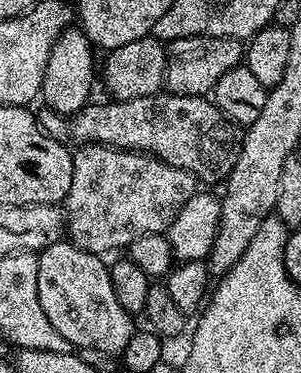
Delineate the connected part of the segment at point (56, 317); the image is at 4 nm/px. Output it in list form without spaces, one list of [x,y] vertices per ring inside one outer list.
[[[68,240],[55,242],[37,254],[38,294],[44,315],[73,348],[98,350],[120,356],[135,329],[134,315],[124,310],[112,288],[110,267],[100,254],[92,254]]]

